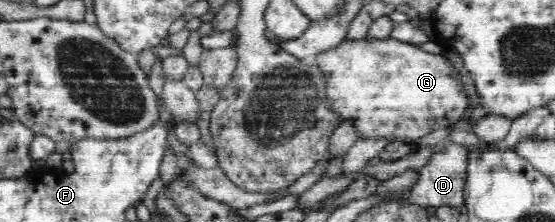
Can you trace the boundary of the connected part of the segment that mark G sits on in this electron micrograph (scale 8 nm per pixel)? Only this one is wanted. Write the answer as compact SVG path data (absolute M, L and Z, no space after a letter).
M389 37L387 39L375 39L365 38L365 40L359 40L359 42L343 42L343 44L337 44L335 47L329 48L327 51L321 52L315 56L315 62L321 66L321 70L327 72L327 78L329 78L329 84L327 84L327 96L331 98L331 106L341 114L343 120L355 120L355 127L358 140L384 140L384 142L402 142L402 144L413 145L417 139L432 133L440 128L447 129L455 124L460 116L467 111L467 92L465 86L459 77L458 71L450 64L446 56L442 54L429 54L429 52L423 52L417 46L396 41Z

